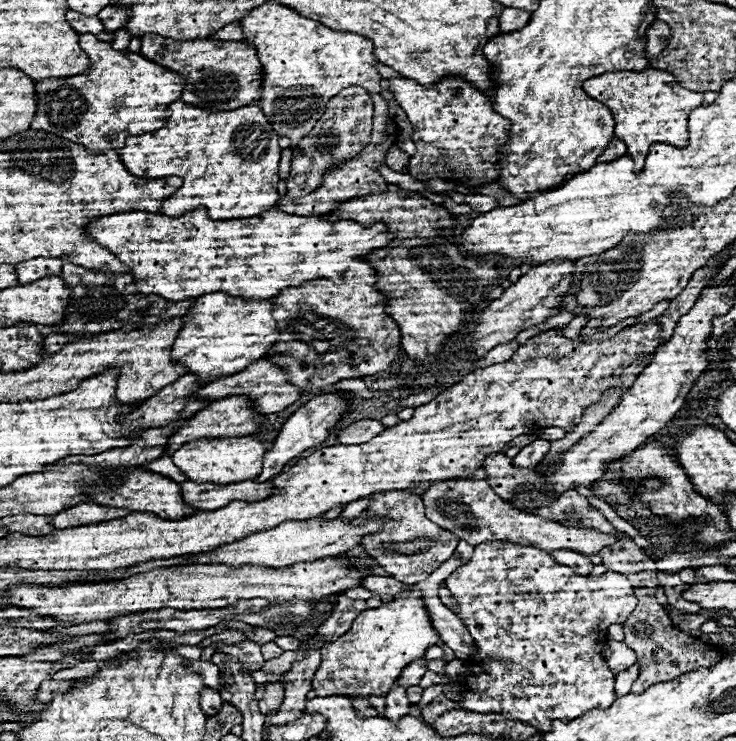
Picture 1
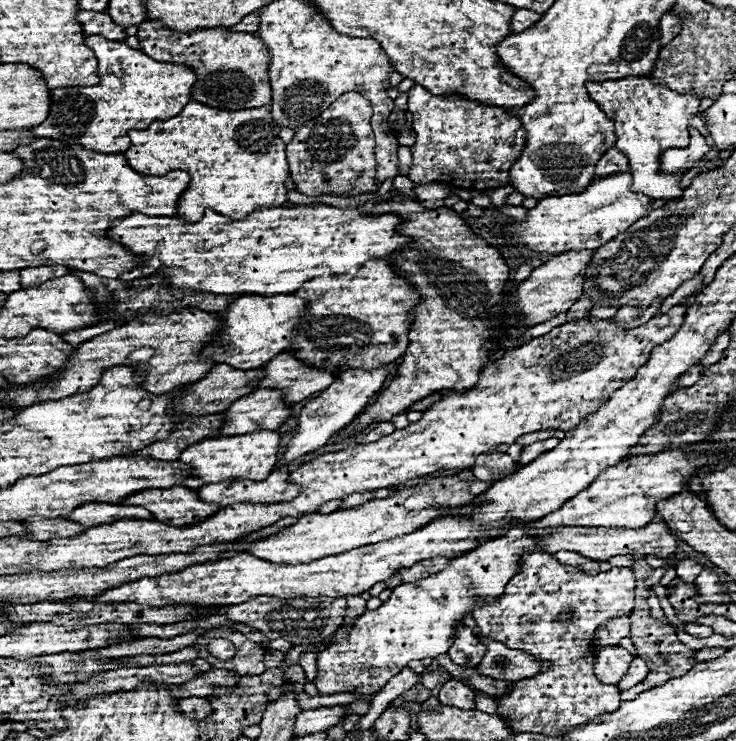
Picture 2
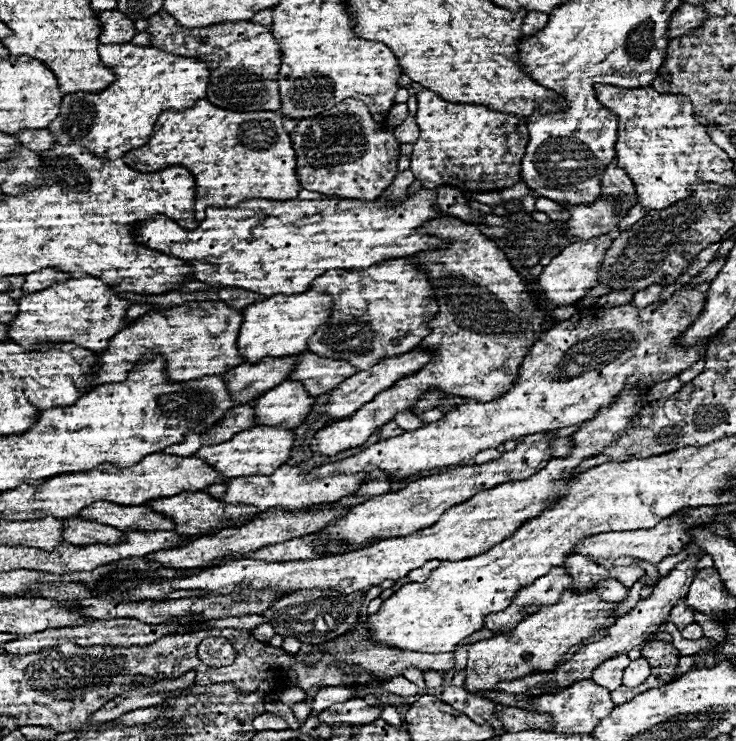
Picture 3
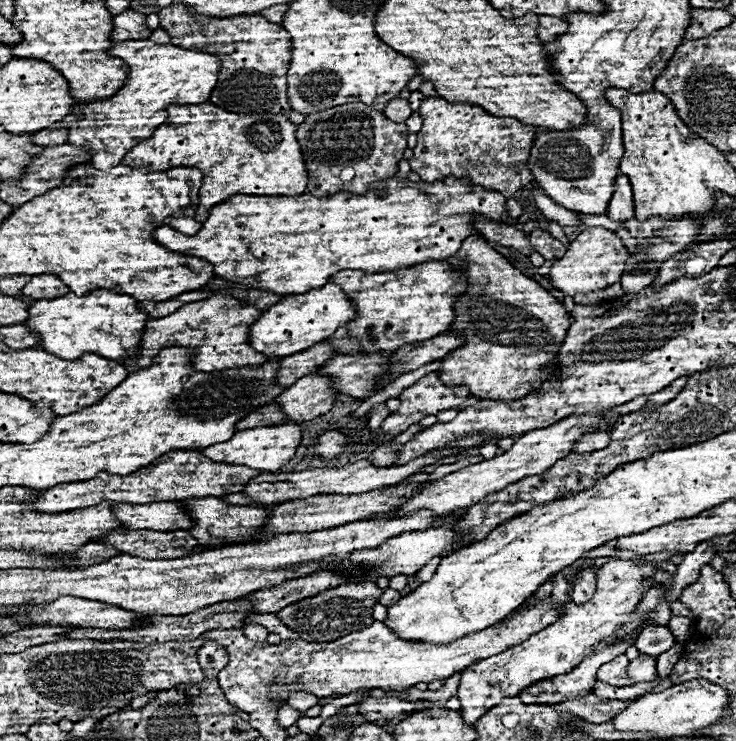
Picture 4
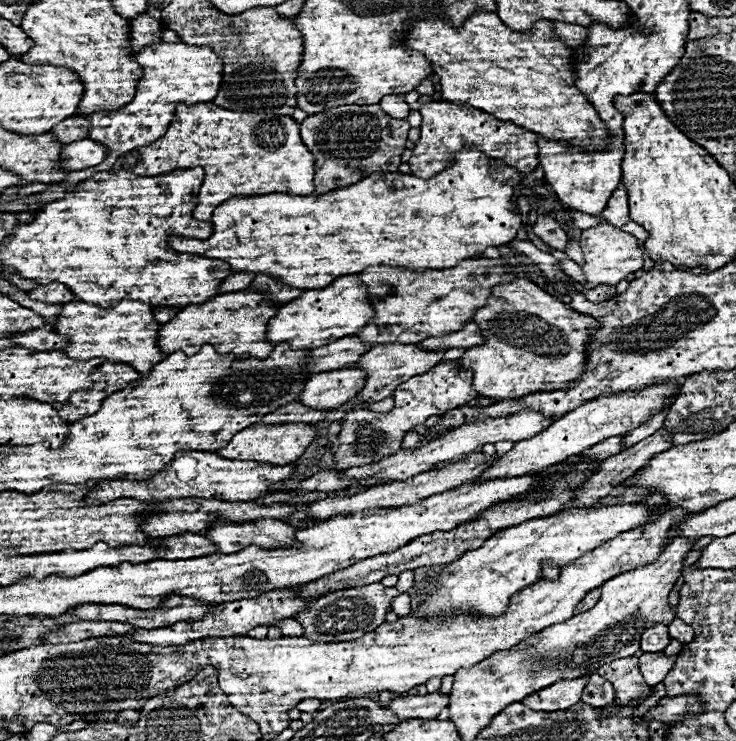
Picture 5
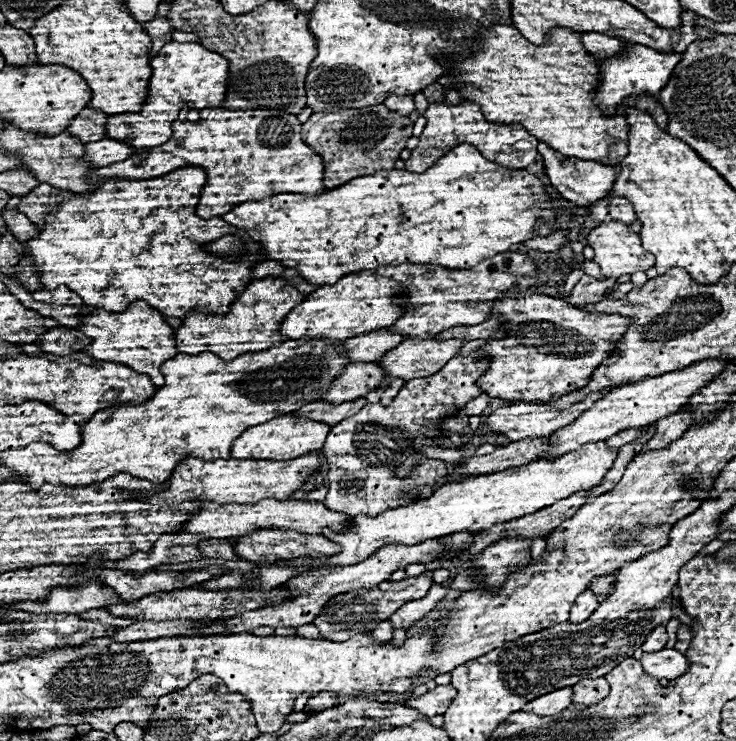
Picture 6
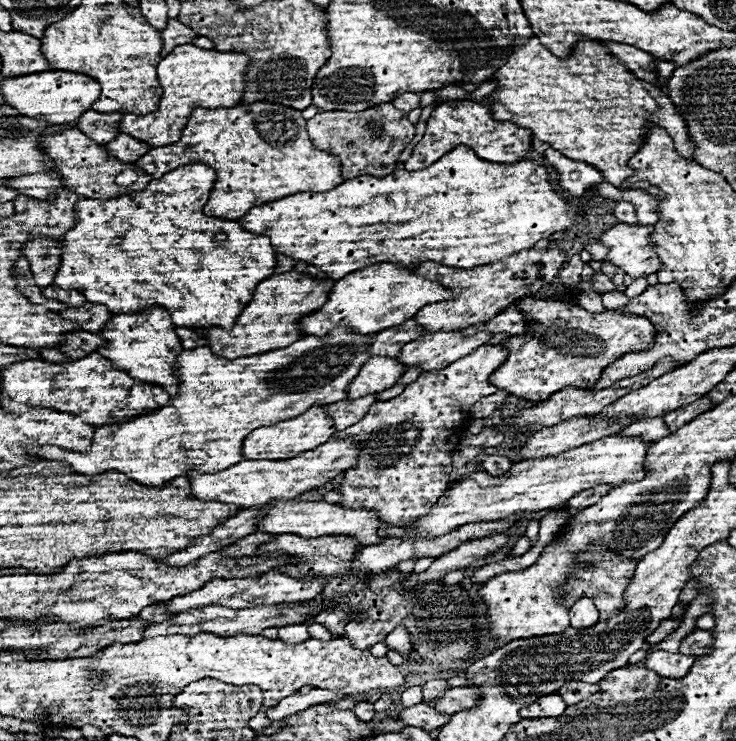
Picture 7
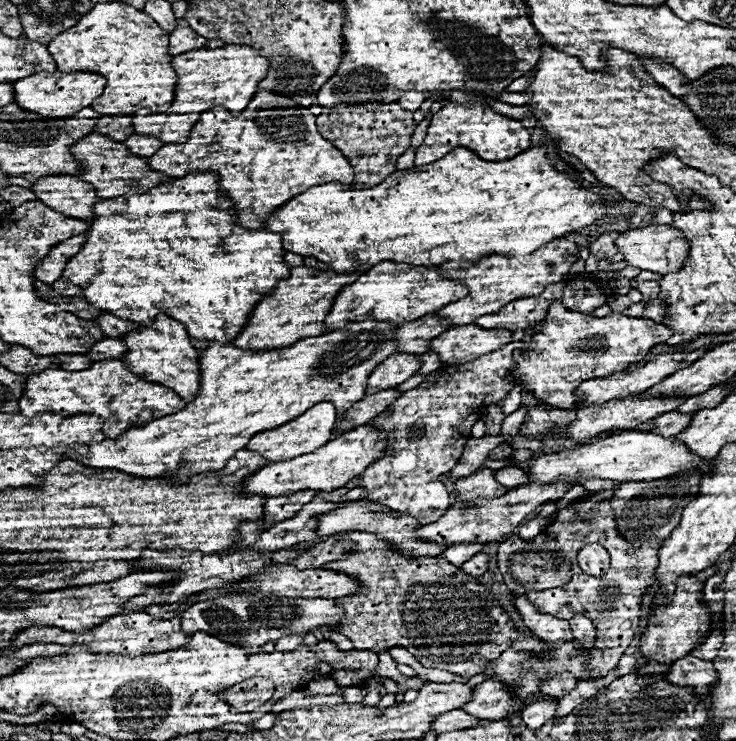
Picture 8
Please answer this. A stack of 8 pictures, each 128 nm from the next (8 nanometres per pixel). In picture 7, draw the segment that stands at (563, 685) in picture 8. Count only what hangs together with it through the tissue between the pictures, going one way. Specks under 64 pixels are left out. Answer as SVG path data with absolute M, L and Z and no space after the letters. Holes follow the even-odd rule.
M568 682L568 686L564 686L564 688L558 690L558 694L564 696L566 704L580 702L580 700L592 696L594 692L598 692L596 684L582 684L582 682Z

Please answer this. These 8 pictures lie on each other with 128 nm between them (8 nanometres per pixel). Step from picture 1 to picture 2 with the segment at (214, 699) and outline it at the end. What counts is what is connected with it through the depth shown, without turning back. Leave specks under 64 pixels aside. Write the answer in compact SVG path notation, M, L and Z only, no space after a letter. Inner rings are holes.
M184 698L178 702L178 710L182 714L188 714L190 718L206 718L212 708L210 708L210 702L206 698Z

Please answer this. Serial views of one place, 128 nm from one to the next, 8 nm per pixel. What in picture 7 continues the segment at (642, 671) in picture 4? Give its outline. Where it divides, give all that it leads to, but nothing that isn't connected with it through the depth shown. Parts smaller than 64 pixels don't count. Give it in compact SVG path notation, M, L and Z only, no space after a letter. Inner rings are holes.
M654 652L648 660L646 660L646 668L654 670L656 674L664 676L664 678L684 678L688 674L688 670L692 668L692 664L696 662L694 656L684 656L684 654L670 654L670 652Z

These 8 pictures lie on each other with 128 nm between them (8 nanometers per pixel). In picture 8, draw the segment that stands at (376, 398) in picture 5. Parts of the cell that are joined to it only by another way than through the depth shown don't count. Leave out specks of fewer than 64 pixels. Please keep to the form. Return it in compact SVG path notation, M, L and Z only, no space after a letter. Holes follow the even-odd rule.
M476 324L456 326L434 338L430 350L438 352L442 362L448 366L464 364L512 342L510 336L512 336L510 330L500 330L500 328L484 330Z

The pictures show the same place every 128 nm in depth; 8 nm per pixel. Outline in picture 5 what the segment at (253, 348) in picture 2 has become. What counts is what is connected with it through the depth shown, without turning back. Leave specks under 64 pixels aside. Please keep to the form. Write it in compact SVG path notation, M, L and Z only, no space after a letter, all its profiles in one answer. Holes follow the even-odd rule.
M356 274L340 276L330 286L320 290L304 290L300 298L284 304L280 312L268 322L268 342L288 342L292 350L298 348L320 348L328 342L336 342L338 338L346 338L356 334L356 330L364 328L372 322L372 304L368 302L368 290L356 282Z

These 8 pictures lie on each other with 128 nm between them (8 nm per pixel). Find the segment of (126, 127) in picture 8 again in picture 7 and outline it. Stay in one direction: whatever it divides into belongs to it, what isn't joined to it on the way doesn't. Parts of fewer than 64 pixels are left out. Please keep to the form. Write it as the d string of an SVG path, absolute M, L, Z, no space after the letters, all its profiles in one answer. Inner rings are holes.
M86 110L80 116L78 128L84 134L88 134L88 138L108 144L108 138L116 138L116 134L120 134L118 132L120 122L122 122L120 114L100 114L94 110Z

